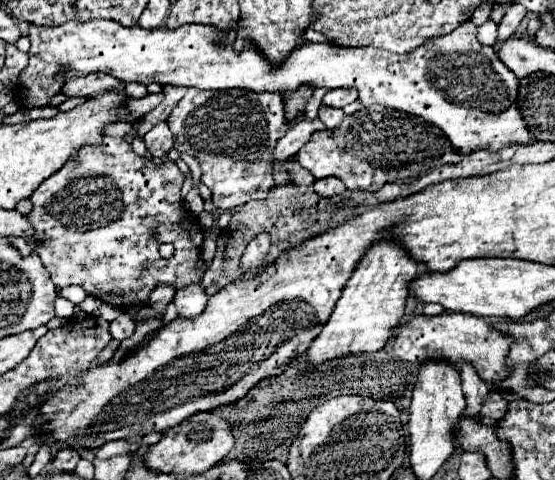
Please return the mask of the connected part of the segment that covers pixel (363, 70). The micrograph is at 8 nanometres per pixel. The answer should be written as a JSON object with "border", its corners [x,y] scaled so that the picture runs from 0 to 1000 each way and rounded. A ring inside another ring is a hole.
{"border":[[[166,40],[166,44],[155,44],[155,48],[141,48],[141,44],[123,44],[123,48],[119,48],[119,52],[108,52],[108,56],[79,56],[79,52],[76,52],[76,56],[68,56],[68,52],[58,52],[58,56],[54,56],[54,73],[50,73],[50,77],[54,77],[54,85],[58,85],[58,102],[54,102],[54,131],[50,131],[50,140],[47,140],[47,144],[43,144],[43,148],[40,148],[40,156],[36,156],[36,169],[32,169],[32,206],[36,206],[36,210],[40,210],[40,219],[43,219],[43,223],[83,223],[83,219],[86,219],[86,215],[90,215],[90,206],[94,206],[94,202],[97,202],[97,198],[101,198],[101,194],[108,194],[108,185],[112,185],[112,173],[115,173],[115,165],[119,165],[119,160],[123,160],[123,152],[126,152],[126,156],[159,156],[159,152],[195,152],[195,156],[202,156],[202,160],[209,160],[209,165],[216,165],[216,169],[223,169],[223,173],[238,173],[238,169],[245,169],[245,173],[259,173],[259,177],[267,177],[267,173],[274,173],[274,169],[281,169],[281,173],[288,173],[288,177],[332,177],[332,181],[357,181],[357,185],[422,185],[422,181],[436,181],[436,185],[450,185],[450,190],[461,190],[461,194],[472,194],[472,190],[501,190],[501,194],[512,194],[512,190],[530,190],[530,185],[537,185],[537,181],[541,181],[541,177],[551,177],[551,173],[555,173],[555,177],[562,177],[562,181],[591,181],[591,185],[605,185],[605,181],[641,181],[641,185],[645,185],[645,198],[649,198],[649,202],[645,202],[645,206],[649,206],[649,210],[652,210],[652,219],[656,219],[656,223],[667,223],[667,219],[674,219],[674,215],[685,215],[685,219],[692,219],[692,223],[706,223],[706,227],[717,227],[717,231],[728,231],[728,235],[742,235],[742,240],[753,240],[753,244],[760,244],[760,248],[768,248],[768,252],[775,252],[775,256],[778,256],[778,260],[786,260],[786,265],[793,265],[793,269],[796,269],[796,273],[800,273],[800,277],[804,277],[804,285],[807,285],[807,290],[811,290],[811,294],[814,294],[814,302],[818,302],[818,310],[822,310],[822,315],[829,315],[829,319],[850,319],[850,315],[861,315],[861,310],[879,310],[879,315],[901,315],[901,310],[908,310],[908,306],[915,306],[915,302],[930,302],[930,298],[933,298],[933,302],[955,302],[955,298],[962,298],[962,294],[966,294],[966,290],[962,290],[962,285],[959,285],[959,281],[955,281],[955,273],[951,273],[951,265],[948,265],[948,260],[944,260],[944,248],[941,248],[941,244],[937,244],[937,227],[933,227],[933,165],[930,165],[930,156],[923,156],[923,152],[919,152],[919,144],[915,144],[915,140],[912,140],[912,135],[908,135],[908,131],[905,131],[905,127],[901,127],[901,123],[897,123],[897,115],[894,115],[894,106],[890,106],[890,102],[886,102],[886,98],[876,98],[876,94],[868,94],[868,90],[861,90],[861,81],[858,81],[858,52],[854,52],[854,48],[850,48],[850,44],[840,44],[840,48],[832,48],[832,52],[829,52],[829,56],[825,56],[825,60],[818,60],[818,65],[814,65],[814,69],[811,69],[811,73],[800,73],[800,77],[786,77],[786,81],[775,81],[775,85],[771,85],[771,90],[764,90],[764,94],[760,94],[760,98],[753,98],[753,102],[746,102],[746,106],[739,106],[739,110],[728,110],[728,115],[717,115],[717,110],[699,110],[699,106],[685,106],[685,102],[677,102],[677,98],[598,98],[598,94],[577,94],[577,90],[555,90],[555,94],[541,94],[541,98],[533,98],[533,102],[530,102],[530,106],[526,106],[526,110],[523,110],[523,115],[519,115],[519,123],[515,123],[515,127],[512,127],[512,131],[508,131],[508,135],[505,135],[505,140],[501,140],[501,144],[497,144],[497,140],[490,140],[490,135],[486,135],[486,127],[483,127],[483,123],[479,123],[479,119],[476,119],[476,115],[472,115],[472,110],[468,110],[468,106],[465,106],[465,102],[461,102],[461,98],[454,98],[454,94],[447,94],[447,98],[443,98],[443,102],[440,102],[440,106],[436,106],[436,110],[432,110],[432,115],[425,115],[425,110],[422,110],[422,102],[418,102],[418,94],[422,94],[422,85],[425,85],[425,65],[400,65],[400,69],[393,69],[393,65],[389,65],[389,60],[386,60],[386,56],[375,56],[375,52],[328,52],[328,56],[321,56],[321,60],[317,60],[317,65],[306,65],[306,60],[299,60],[299,56],[281,56],[281,60],[256,60],[256,56],[249,56],[249,52],[245,52],[245,56],[216,56],[216,48],[209,48],[209,44],[187,44],[187,40]],[[393,73],[396,73],[396,77],[404,77],[404,85],[400,85],[400,94],[396,94],[396,90],[386,90],[386,81],[389,81],[389,77],[393,77]],[[119,135],[126,135],[126,140],[130,140],[130,148],[123,148],[123,152],[108,152],[108,140],[119,140]]]}

